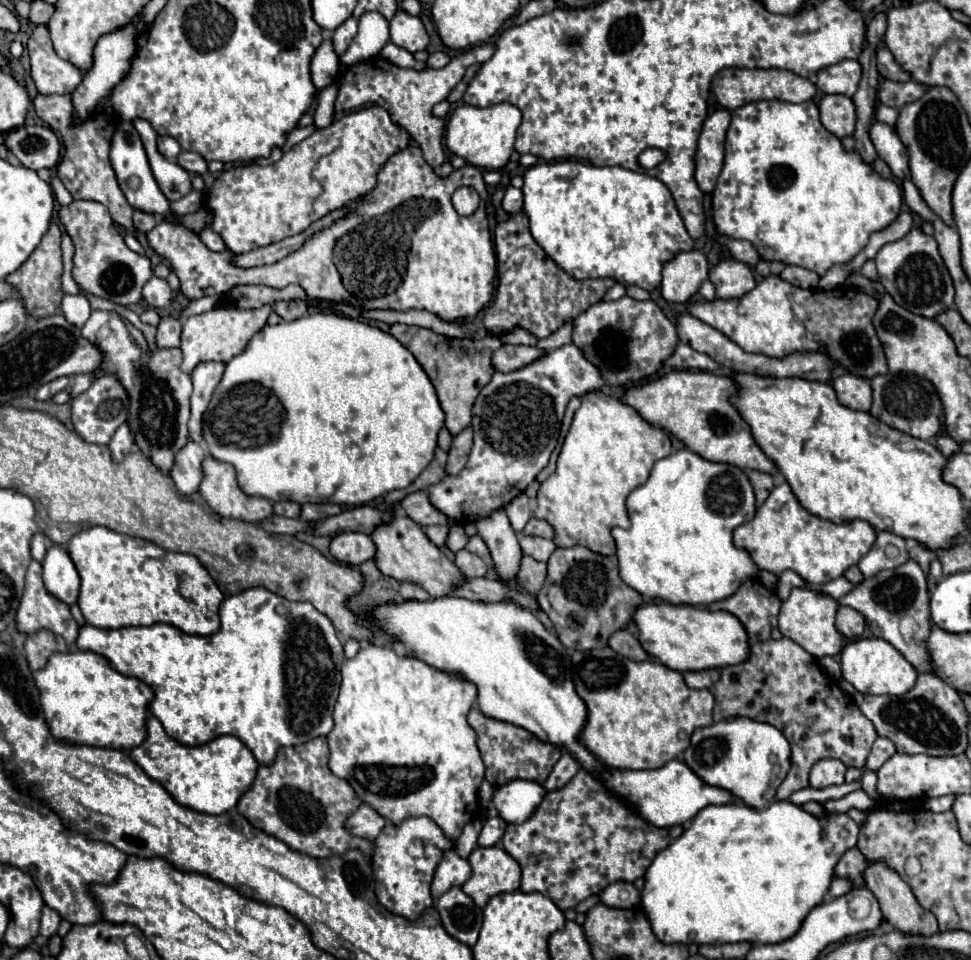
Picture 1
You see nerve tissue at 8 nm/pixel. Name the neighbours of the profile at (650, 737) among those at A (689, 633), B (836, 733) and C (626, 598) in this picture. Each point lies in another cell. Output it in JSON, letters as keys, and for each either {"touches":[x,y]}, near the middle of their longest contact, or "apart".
{"A":{"touches":[667,665]},"B":{"touches":[713,704]},"C":{"touches":[589,649]}}

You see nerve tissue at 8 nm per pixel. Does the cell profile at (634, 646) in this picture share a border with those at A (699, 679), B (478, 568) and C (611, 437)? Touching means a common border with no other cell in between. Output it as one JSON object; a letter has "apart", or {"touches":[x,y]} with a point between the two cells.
{"A":"apart","B":"apart","C":"apart"}

